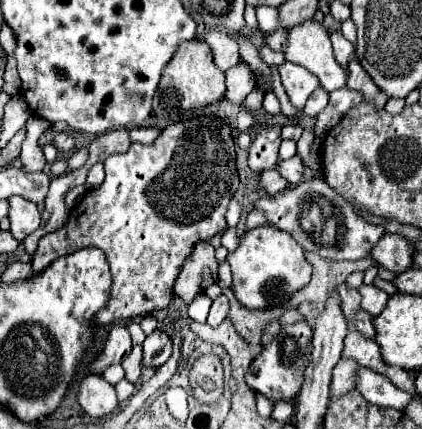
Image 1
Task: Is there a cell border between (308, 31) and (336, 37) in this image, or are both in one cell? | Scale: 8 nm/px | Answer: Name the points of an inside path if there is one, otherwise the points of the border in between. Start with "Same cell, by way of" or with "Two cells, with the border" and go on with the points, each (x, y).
Two cells, with the border (330, 34), (330, 41), (333, 45), (336, 61), (339, 62), (339, 64), (343, 66), (344, 69), (346, 69)

